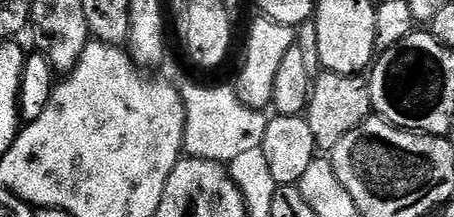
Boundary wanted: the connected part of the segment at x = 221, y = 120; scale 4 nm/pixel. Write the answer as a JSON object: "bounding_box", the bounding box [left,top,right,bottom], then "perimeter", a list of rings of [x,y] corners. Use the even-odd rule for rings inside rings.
{"bounding_box":[179,84,267,165],"perimeter":[[[181,84],[179,88],[185,103],[185,146],[186,157],[195,160],[215,160],[228,165],[246,150],[255,150],[263,142],[267,123],[264,111],[249,108],[237,96],[232,87],[204,88],[201,84]]]}

